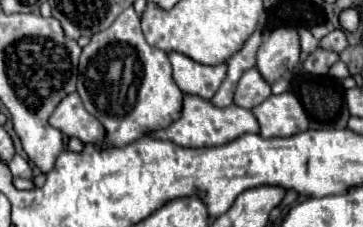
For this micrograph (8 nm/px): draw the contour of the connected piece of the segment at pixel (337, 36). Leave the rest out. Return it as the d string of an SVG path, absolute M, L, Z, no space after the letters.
M333 30L329 32L323 40L321 40L321 48L323 50L333 50L333 52L343 52L347 48L347 38L345 38L345 32L343 30Z

